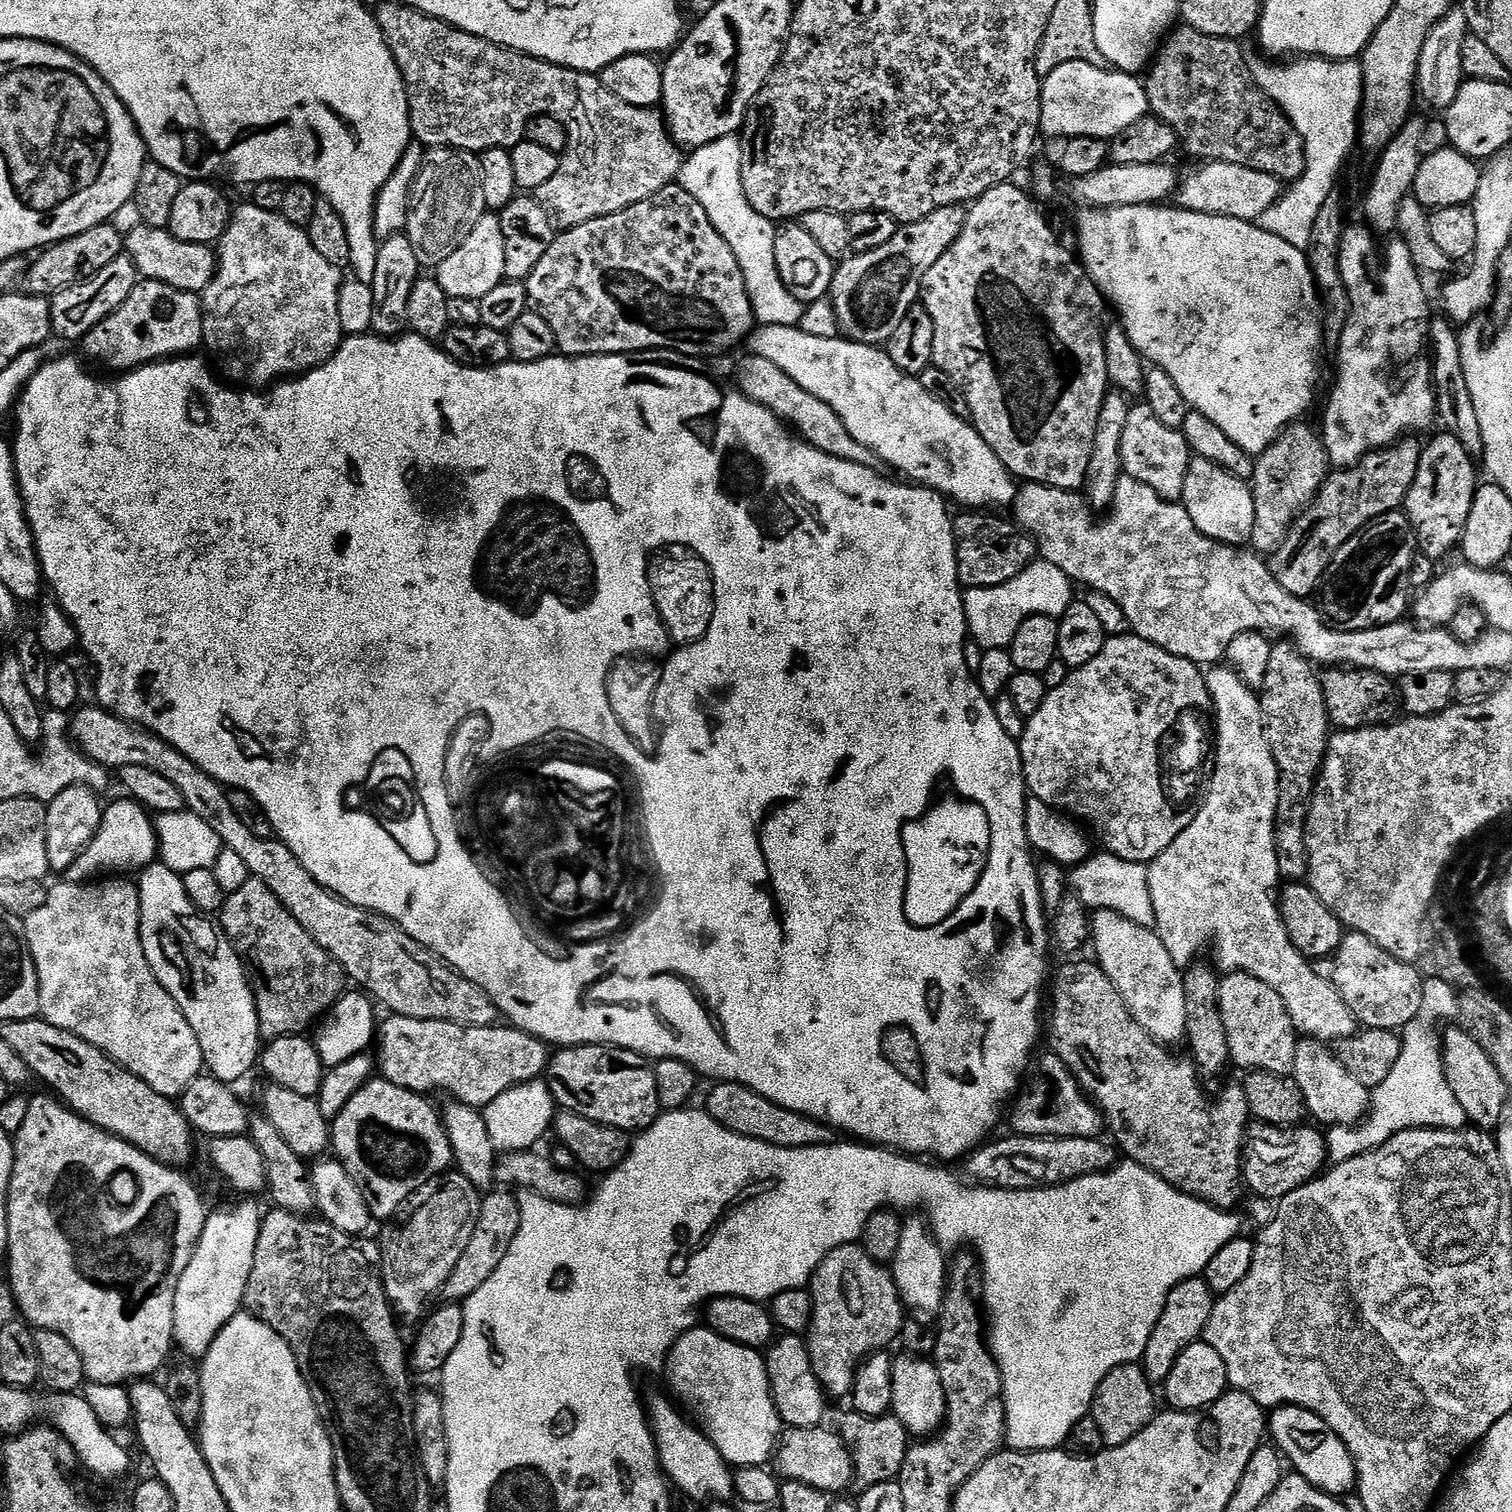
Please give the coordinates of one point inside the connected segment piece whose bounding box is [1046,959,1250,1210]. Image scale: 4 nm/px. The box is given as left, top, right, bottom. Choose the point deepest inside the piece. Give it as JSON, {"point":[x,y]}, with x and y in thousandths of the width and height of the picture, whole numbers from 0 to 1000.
{"point":[763,729]}

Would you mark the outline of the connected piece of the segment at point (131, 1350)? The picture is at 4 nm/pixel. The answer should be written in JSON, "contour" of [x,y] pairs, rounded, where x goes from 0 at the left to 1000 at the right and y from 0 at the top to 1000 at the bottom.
{"contour":[[[36,724],[21,726],[19,728],[19,736],[17,737],[17,742],[15,742],[15,745],[9,750],[9,759],[8,763],[11,768],[8,772],[8,781],[5,785],[5,830],[4,835],[5,835],[5,845],[8,855],[11,858],[11,864],[13,870],[15,871],[18,875],[21,876],[24,880],[36,880],[36,882],[41,882],[41,885],[44,885],[46,888],[46,890],[49,890],[49,893],[52,893],[52,897],[54,897],[54,903],[56,904],[56,911],[62,915],[67,915],[67,917],[75,917],[76,915],[84,916],[85,914],[93,914],[96,911],[101,911],[103,907],[108,903],[111,899],[111,896],[115,894],[115,856],[118,853],[118,848],[120,845],[120,843],[123,840],[123,837],[126,837],[126,832],[130,826],[130,822],[132,820],[132,817],[135,813],[135,808],[136,806],[136,801],[135,802],[135,794],[132,792],[132,788],[121,778],[121,774],[117,774],[116,772],[110,770],[106,770],[105,767],[101,765],[98,765],[94,760],[90,759],[84,754],[79,754],[77,751],[73,751],[71,749],[63,746],[60,741],[48,735],[47,733],[43,731]]]}

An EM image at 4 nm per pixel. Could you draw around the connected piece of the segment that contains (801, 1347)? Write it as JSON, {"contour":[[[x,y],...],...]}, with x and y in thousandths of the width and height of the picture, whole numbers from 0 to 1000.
{"contour":[[[521,882],[511,886],[507,892],[505,903],[509,911],[509,919],[512,925],[512,930],[516,936],[517,942],[521,944],[543,944],[546,941],[545,926],[546,927],[546,921],[538,909],[534,886],[532,884]]]}

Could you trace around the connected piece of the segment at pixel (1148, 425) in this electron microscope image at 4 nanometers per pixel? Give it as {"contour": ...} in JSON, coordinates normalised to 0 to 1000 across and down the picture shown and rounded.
{"contour":[[[749,267],[747,276],[745,276],[745,284],[742,287],[743,314],[755,319],[755,321],[761,321],[761,324],[763,324],[763,327],[766,327],[769,331],[780,332],[783,330],[784,313],[789,304],[781,284],[769,280],[759,267]]]}

